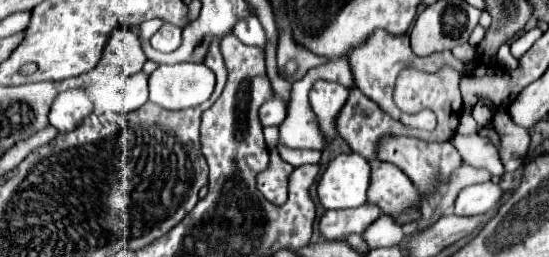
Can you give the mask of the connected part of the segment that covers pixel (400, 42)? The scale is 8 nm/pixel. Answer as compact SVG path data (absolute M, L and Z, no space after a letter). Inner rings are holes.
M373 31L371 37L361 43L359 47L351 49L345 53L345 59L351 63L351 71L355 75L355 81L357 81L357 87L371 99L375 101L385 113L389 113L393 119L409 125L409 127L419 127L419 129L435 129L435 115L433 111L421 111L419 115L407 115L403 113L395 103L393 103L393 85L395 85L395 79L397 75L401 73L401 69L405 67L415 67L419 71L429 71L429 73L435 73L439 71L443 65L451 65L455 67L457 71L461 73L471 73L473 69L473 63L467 63L467 61L459 61L455 59L449 51L443 51L443 53L433 53L433 55L427 55L427 57L417 57L413 51L411 51L411 45L409 45L409 39L407 35L391 35L387 31Z

